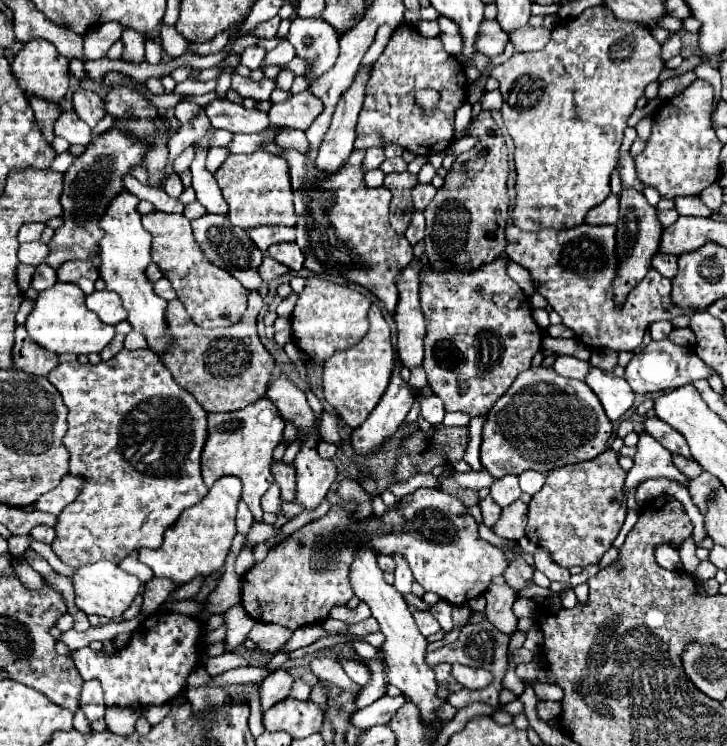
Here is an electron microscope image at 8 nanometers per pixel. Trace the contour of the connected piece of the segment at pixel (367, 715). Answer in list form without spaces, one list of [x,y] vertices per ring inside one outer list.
[[[382,696],[380,700],[376,700],[374,704],[362,708],[362,710],[356,710],[352,712],[352,726],[356,726],[358,730],[364,730],[364,728],[370,728],[370,726],[376,726],[376,724],[386,724],[388,718],[392,718],[392,714],[406,702],[404,696]]]

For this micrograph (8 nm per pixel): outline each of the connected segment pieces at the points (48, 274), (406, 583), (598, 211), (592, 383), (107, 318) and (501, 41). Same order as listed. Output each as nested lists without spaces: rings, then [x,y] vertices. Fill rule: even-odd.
[[[40,264],[34,272],[34,278],[32,278],[32,288],[42,292],[42,290],[48,290],[56,284],[56,270],[50,268],[48,264]]]
[[[392,554],[392,560],[396,562],[396,570],[394,570],[394,576],[396,576],[396,590],[402,592],[402,594],[408,594],[410,592],[410,584],[412,584],[412,570],[408,566],[408,562],[404,562],[404,556],[402,554]]]
[[[610,194],[600,206],[586,214],[588,224],[616,224],[618,222],[618,196]]]
[[[590,364],[588,376],[584,382],[600,398],[600,402],[606,410],[606,416],[610,420],[618,420],[634,402],[634,394],[632,394],[632,388],[628,386],[628,382],[624,378],[614,376],[612,372],[604,372]]]
[[[96,290],[90,296],[86,296],[86,306],[92,312],[96,312],[98,318],[106,324],[118,324],[118,322],[126,320],[126,310],[116,292],[110,292],[110,290],[98,292]]]
[[[486,20],[480,24],[480,34],[476,36],[476,50],[486,56],[496,56],[504,52],[508,34],[498,26],[496,20]]]

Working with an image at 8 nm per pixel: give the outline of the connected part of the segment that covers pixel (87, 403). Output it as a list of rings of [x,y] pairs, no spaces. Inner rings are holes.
[[[122,348],[112,360],[100,362],[100,364],[78,362],[78,360],[76,362],[64,362],[64,364],[58,364],[48,374],[48,380],[62,394],[62,400],[70,410],[68,412],[68,432],[64,436],[64,446],[70,454],[70,474],[80,476],[84,480],[84,488],[82,488],[80,496],[60,512],[60,518],[54,526],[54,530],[56,530],[56,538],[52,542],[54,554],[62,562],[66,562],[68,566],[80,566],[84,562],[98,562],[98,560],[120,562],[128,552],[132,552],[136,548],[144,548],[144,546],[146,548],[158,548],[162,544],[164,530],[178,520],[180,512],[198,504],[208,494],[208,488],[206,488],[206,484],[202,482],[202,476],[200,476],[200,452],[202,452],[202,446],[204,446],[204,440],[206,440],[206,412],[204,412],[204,408],[196,402],[196,398],[192,398],[192,394],[188,394],[184,388],[176,386],[170,370],[164,368],[160,358],[154,352],[150,352],[148,348],[146,350],[126,350],[126,348]]]

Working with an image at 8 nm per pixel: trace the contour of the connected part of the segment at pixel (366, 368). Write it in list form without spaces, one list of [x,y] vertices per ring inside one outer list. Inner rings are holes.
[[[372,304],[368,320],[370,330],[356,346],[340,350],[330,356],[328,362],[324,362],[324,398],[334,408],[334,412],[352,428],[358,428],[380,402],[382,394],[386,392],[396,356],[390,340],[390,326],[384,320],[378,304]]]

